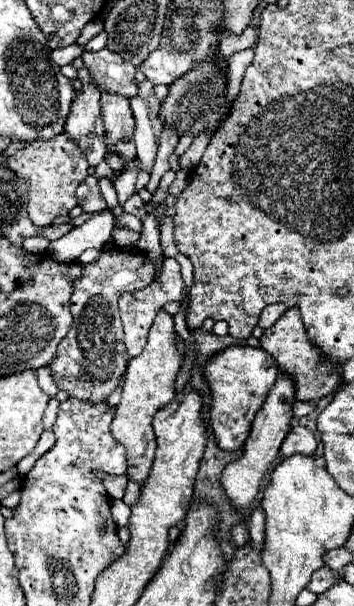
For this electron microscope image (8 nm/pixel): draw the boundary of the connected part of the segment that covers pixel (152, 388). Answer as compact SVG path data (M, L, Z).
M159 311L149 337L147 345L141 351L141 355L129 359L127 373L125 373L125 383L121 391L121 401L115 407L115 415L111 421L111 435L115 441L119 441L127 449L127 477L137 481L137 485L143 485L145 479L149 477L149 469L153 465L153 453L157 449L155 435L153 435L153 417L155 413L169 405L171 399L175 399L175 377L181 367L181 357L175 349L175 329L173 329L173 317L165 311Z

